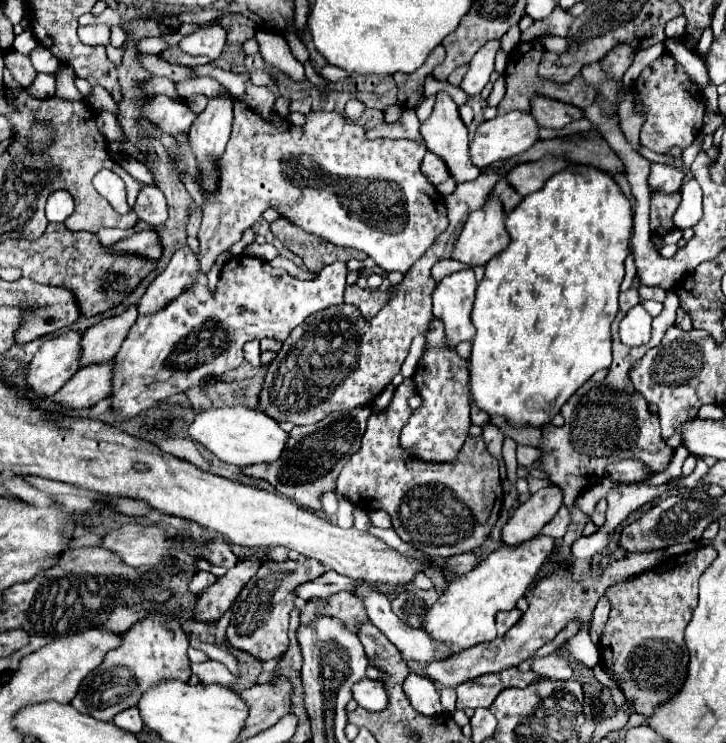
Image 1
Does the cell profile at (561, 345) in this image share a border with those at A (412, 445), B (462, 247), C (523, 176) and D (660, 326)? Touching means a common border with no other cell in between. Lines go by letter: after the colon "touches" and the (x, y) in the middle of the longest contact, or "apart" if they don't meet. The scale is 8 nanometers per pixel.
A: touches (469, 378)
B: touches (509, 240)
C: touches (546, 180)
D: touches (610, 330)

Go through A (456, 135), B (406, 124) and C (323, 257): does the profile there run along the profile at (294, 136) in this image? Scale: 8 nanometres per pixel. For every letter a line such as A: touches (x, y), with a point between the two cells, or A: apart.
A: touches (425, 145)
B: touches (391, 138)
C: touches (314, 234)

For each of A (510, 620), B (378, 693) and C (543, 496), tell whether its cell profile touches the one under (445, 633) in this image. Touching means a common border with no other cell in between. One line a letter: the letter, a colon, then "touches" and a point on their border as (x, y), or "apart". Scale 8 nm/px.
A: touches (495, 619)
B: apart
C: touches (519, 543)

